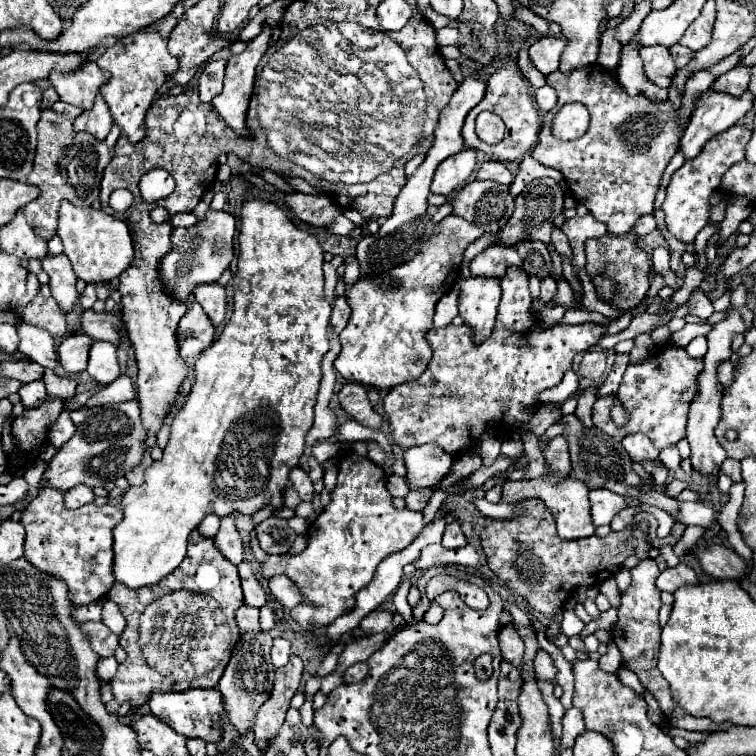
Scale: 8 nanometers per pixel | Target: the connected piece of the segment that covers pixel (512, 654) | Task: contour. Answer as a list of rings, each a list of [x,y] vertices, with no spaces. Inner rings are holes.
[[[506,625],[500,629],[498,635],[500,641],[500,649],[502,649],[502,657],[506,661],[510,661],[512,665],[516,665],[522,671],[522,655],[524,655],[524,641],[520,639],[520,635],[516,633],[514,625]]]

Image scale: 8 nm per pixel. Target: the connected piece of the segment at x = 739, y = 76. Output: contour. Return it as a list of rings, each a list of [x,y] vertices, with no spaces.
[[[734,67],[732,71],[728,71],[728,73],[724,73],[722,77],[716,79],[712,89],[714,91],[728,91],[730,95],[738,97],[748,89],[750,71],[752,71],[752,67]]]

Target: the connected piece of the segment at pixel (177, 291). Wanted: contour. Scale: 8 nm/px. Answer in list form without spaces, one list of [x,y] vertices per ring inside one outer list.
[[[208,209],[206,217],[188,229],[172,231],[174,249],[160,263],[160,277],[168,289],[168,293],[180,301],[190,303],[192,291],[200,283],[214,283],[228,269],[234,259],[232,237],[236,231],[236,219],[228,211]]]

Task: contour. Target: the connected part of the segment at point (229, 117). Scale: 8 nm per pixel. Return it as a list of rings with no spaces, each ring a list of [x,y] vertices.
[[[266,25],[264,31],[262,31],[256,39],[252,39],[252,41],[248,43],[248,47],[246,47],[244,53],[230,57],[230,61],[226,63],[224,89],[222,89],[222,93],[212,101],[212,105],[214,105],[216,111],[222,115],[222,119],[224,119],[240,137],[252,137],[252,133],[250,133],[248,127],[246,127],[246,113],[248,113],[248,103],[250,103],[250,95],[252,95],[252,89],[254,89],[256,65],[258,65],[258,61],[262,59],[262,55],[264,55],[266,49],[268,49],[270,35],[272,35],[272,29]]]

